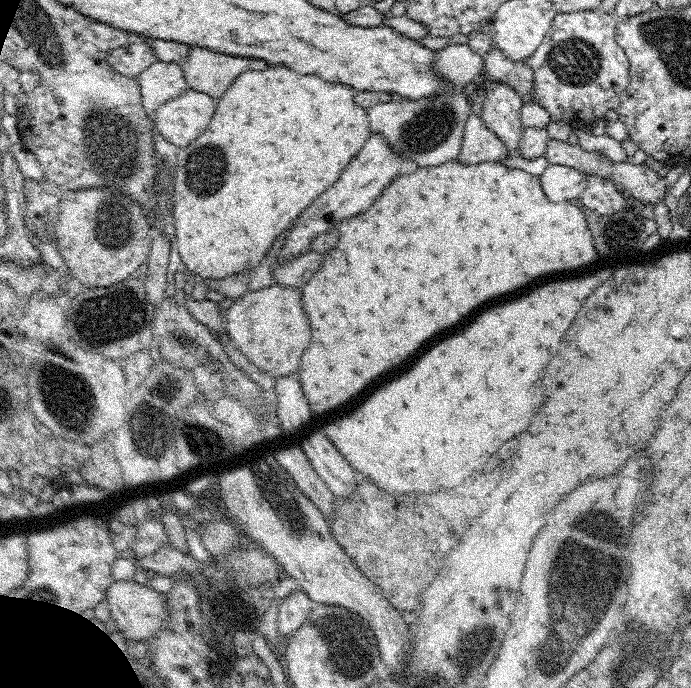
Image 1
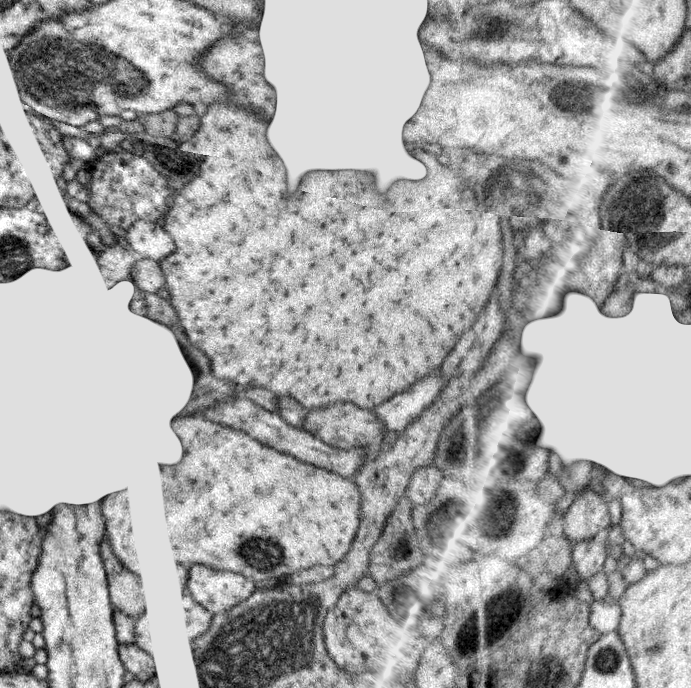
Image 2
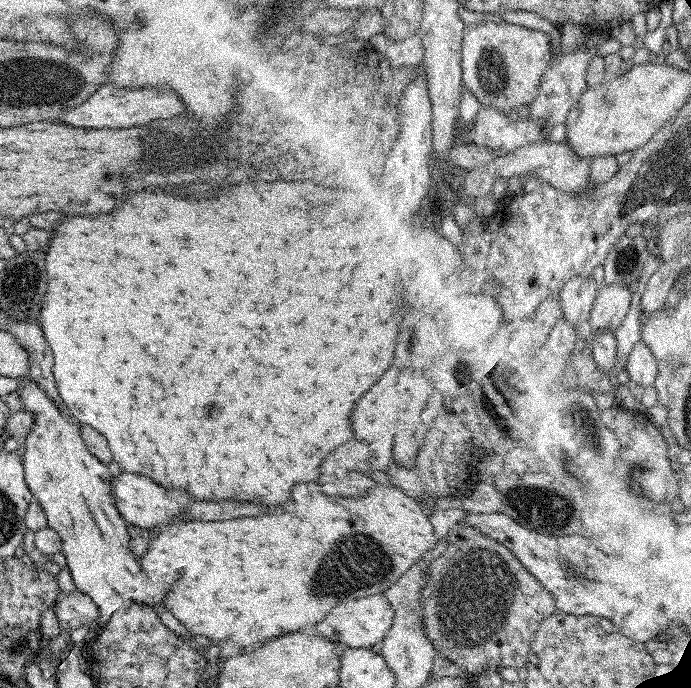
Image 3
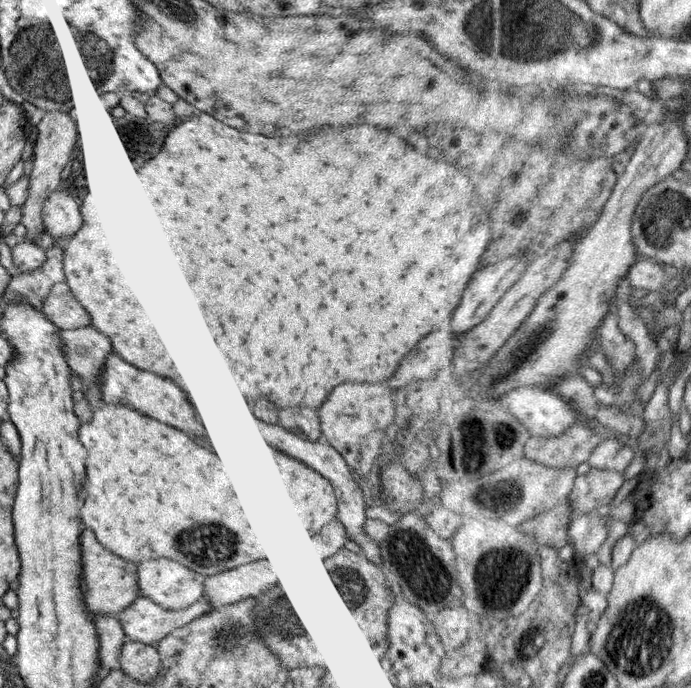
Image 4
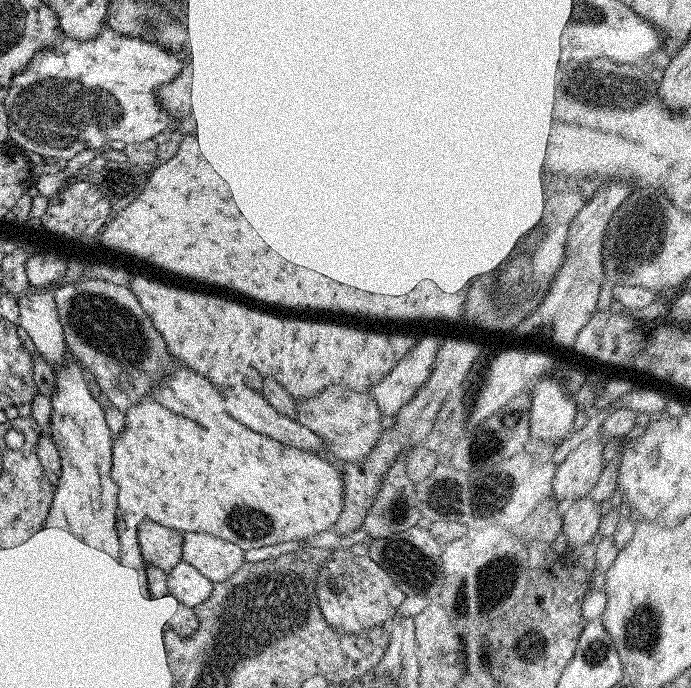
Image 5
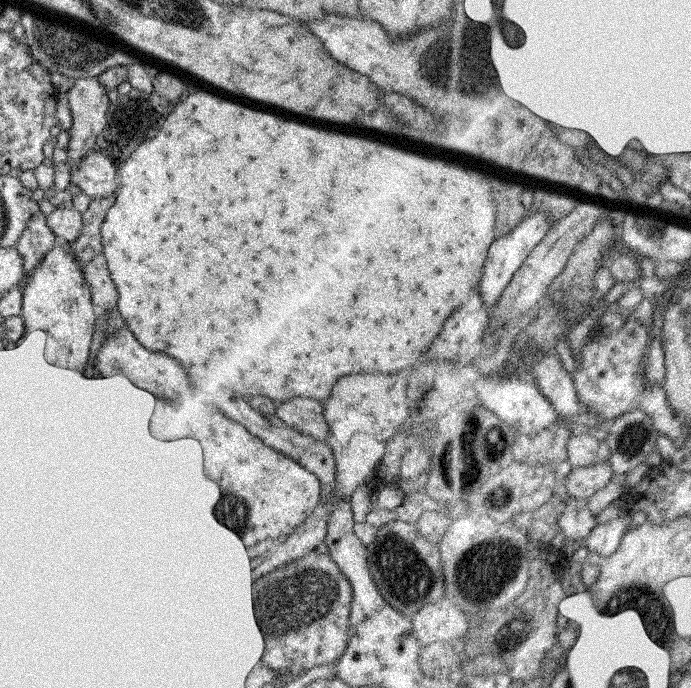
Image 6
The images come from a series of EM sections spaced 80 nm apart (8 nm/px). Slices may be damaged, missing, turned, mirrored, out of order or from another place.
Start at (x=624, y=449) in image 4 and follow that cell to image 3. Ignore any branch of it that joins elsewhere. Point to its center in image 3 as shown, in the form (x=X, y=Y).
(x=578, y=296)

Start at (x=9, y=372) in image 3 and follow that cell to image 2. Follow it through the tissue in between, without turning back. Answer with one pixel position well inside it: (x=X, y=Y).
(x=146, y=238)

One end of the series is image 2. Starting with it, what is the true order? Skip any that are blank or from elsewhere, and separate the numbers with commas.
2, 5, 1, 4, 6, 3

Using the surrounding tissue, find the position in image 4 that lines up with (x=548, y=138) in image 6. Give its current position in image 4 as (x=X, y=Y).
(x=561, y=117)

